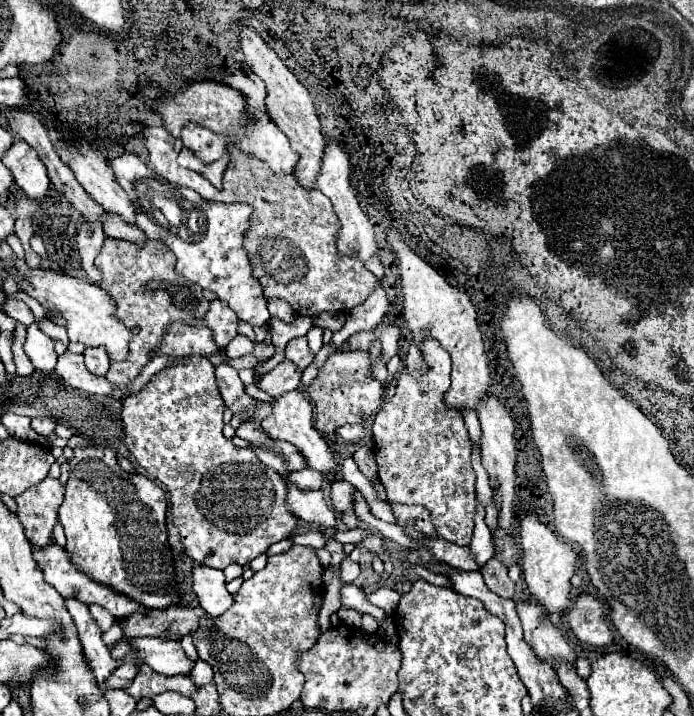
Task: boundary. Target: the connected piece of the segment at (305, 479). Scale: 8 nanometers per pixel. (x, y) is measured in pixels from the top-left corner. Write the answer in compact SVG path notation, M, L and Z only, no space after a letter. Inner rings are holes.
M305 468L299 472L293 472L293 482L297 482L297 486L303 490L315 490L315 488L321 488L323 476L319 476L313 468Z

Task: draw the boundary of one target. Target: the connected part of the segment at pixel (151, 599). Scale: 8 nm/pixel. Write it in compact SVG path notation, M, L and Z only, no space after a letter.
M83 446L73 452L65 502L59 508L71 562L93 580L131 596L147 608L177 606L175 566L165 534L167 494L153 480L125 472L107 446Z

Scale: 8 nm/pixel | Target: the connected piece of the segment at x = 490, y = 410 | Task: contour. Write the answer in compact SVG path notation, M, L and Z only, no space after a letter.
M487 392L487 396L483 396L483 400L479 400L477 404L477 416L481 422L481 456L483 456L483 466L487 468L489 476L499 480L499 490L493 490L495 496L495 504L497 508L501 508L501 518L499 518L499 526L513 532L513 500L515 500L515 422L509 414L509 410L491 394Z

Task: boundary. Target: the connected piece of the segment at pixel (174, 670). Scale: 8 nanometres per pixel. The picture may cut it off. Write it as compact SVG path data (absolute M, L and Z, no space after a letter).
M135 638L129 640L131 648L135 648L133 656L127 656L127 664L141 664L145 662L155 672L165 676L175 674L189 674L193 662L185 656L179 642L161 640L161 638Z

